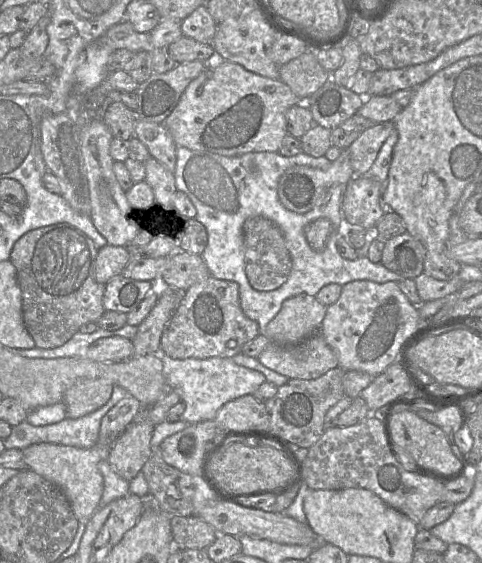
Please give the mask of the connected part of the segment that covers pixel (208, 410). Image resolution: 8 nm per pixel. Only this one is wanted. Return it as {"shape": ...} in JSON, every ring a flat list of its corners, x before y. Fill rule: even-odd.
{"shape":[[160,350,160,358,163,362,166,383,185,403,183,420,192,424,214,420,225,403,244,395,253,395,254,391,267,381,262,373,237,365,230,358,174,359,164,354,162,350]]}

